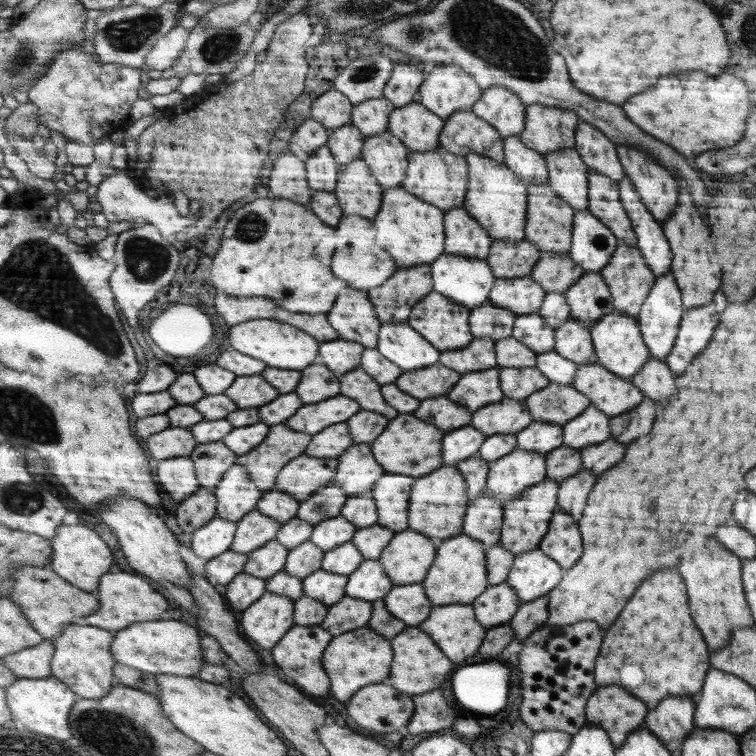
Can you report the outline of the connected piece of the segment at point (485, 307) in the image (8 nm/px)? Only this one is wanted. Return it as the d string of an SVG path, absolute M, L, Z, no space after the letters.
M490 302L474 308L469 314L469 326L474 338L502 340L510 338L516 314L506 308L498 308Z

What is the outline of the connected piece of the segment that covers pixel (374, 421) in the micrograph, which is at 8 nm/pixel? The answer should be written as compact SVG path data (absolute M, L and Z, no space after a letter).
M361 410L345 421L350 430L350 438L354 445L371 443L381 436L388 428L389 419L385 415L372 412L372 410Z

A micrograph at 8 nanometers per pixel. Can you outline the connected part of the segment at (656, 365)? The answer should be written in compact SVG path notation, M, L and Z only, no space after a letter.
M652 355L648 362L640 368L636 376L632 376L631 382L642 392L644 398L662 400L676 394L674 376L664 360L658 360Z

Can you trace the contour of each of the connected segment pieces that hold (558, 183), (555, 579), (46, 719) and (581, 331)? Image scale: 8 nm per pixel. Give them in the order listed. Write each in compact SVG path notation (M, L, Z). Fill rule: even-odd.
M567 149L552 152L544 158L552 190L565 199L576 212L589 209L589 168L582 162L580 154L575 149Z
M538 548L514 558L507 580L520 604L526 604L540 596L547 596L550 590L557 588L563 576L561 564Z
M58 677L20 678L7 688L8 702L14 712L16 723L30 726L34 732L56 736L58 740L70 740L72 725L70 724L74 705L78 704L80 695Z
M568 318L562 326L555 329L555 351L572 360L577 366L588 366L597 362L590 329Z

